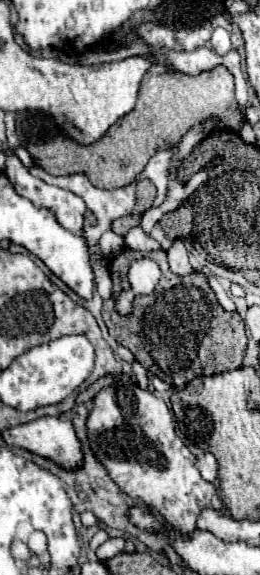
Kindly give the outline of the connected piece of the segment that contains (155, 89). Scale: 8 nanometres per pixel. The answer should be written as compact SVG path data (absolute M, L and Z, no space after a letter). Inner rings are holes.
M154 56L148 57L148 60L153 65L142 79L138 105L126 117L122 117L122 121L116 121L110 127L110 133L106 133L106 137L98 139L94 145L80 145L66 137L48 113L16 113L16 133L20 143L34 157L34 163L50 175L86 173L90 181L94 181L94 185L100 189L118 189L134 181L134 177L146 167L148 159L158 151L158 147L164 149L178 143L190 127L212 115L222 115L228 129L240 131L244 113L240 111L240 105L234 97L234 77L224 65L202 71L198 75L188 75ZM122 161L128 161L126 169L122 169Z

